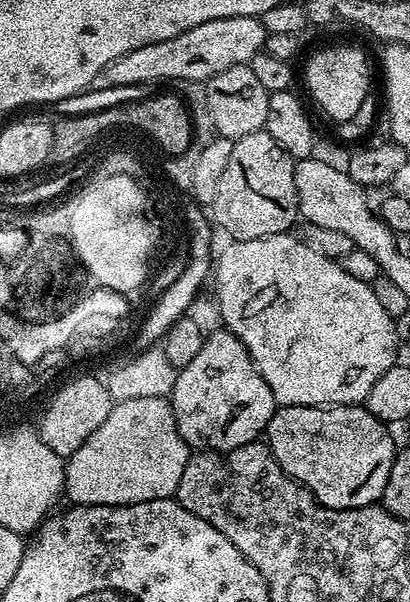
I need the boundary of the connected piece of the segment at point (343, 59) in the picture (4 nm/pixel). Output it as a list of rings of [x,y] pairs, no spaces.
[[[324,47],[308,59],[304,67],[304,83],[308,86],[307,98],[320,106],[320,111],[333,124],[350,121],[362,106],[362,101],[373,94],[372,67],[368,55],[360,47]]]

